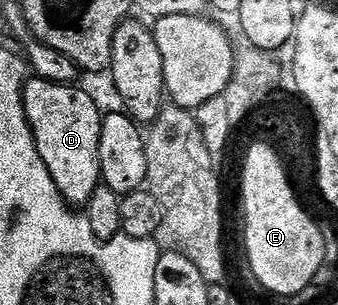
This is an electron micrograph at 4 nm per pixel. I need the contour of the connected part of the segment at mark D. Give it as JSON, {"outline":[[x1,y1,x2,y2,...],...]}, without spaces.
{"outline":[[31,79,23,86,23,106,37,143,37,151,53,175,53,183,72,207,86,206,93,191,100,188,99,144,103,117,95,101,74,84,58,85,52,81]]}

